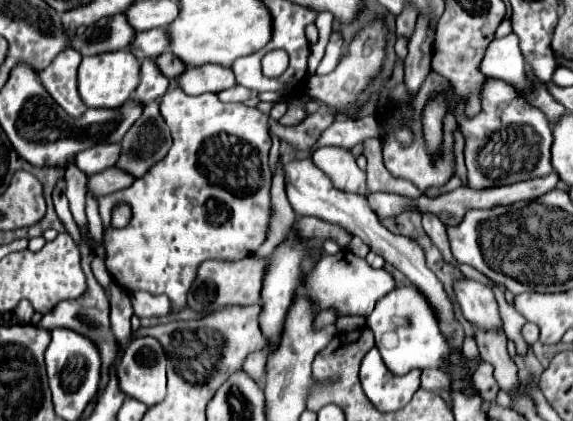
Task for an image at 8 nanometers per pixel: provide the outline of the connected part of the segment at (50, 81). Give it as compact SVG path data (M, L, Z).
M77 51L59 53L53 63L39 73L43 87L47 93L71 115L79 117L87 107L83 105L77 93L77 67L81 63L81 55Z

